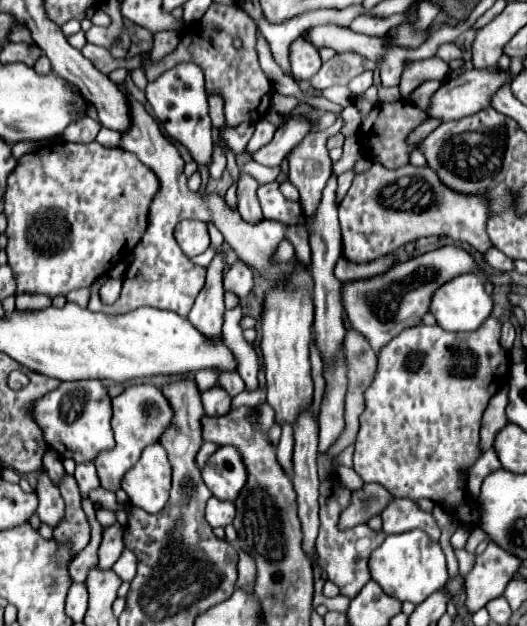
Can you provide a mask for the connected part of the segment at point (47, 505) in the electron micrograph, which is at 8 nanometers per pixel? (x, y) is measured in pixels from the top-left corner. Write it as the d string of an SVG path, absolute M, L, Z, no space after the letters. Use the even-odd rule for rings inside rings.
M44 472L40 474L36 494L40 498L40 504L38 504L40 520L50 528L56 528L56 524L64 518L64 500L60 496L60 490L50 482L50 478Z

